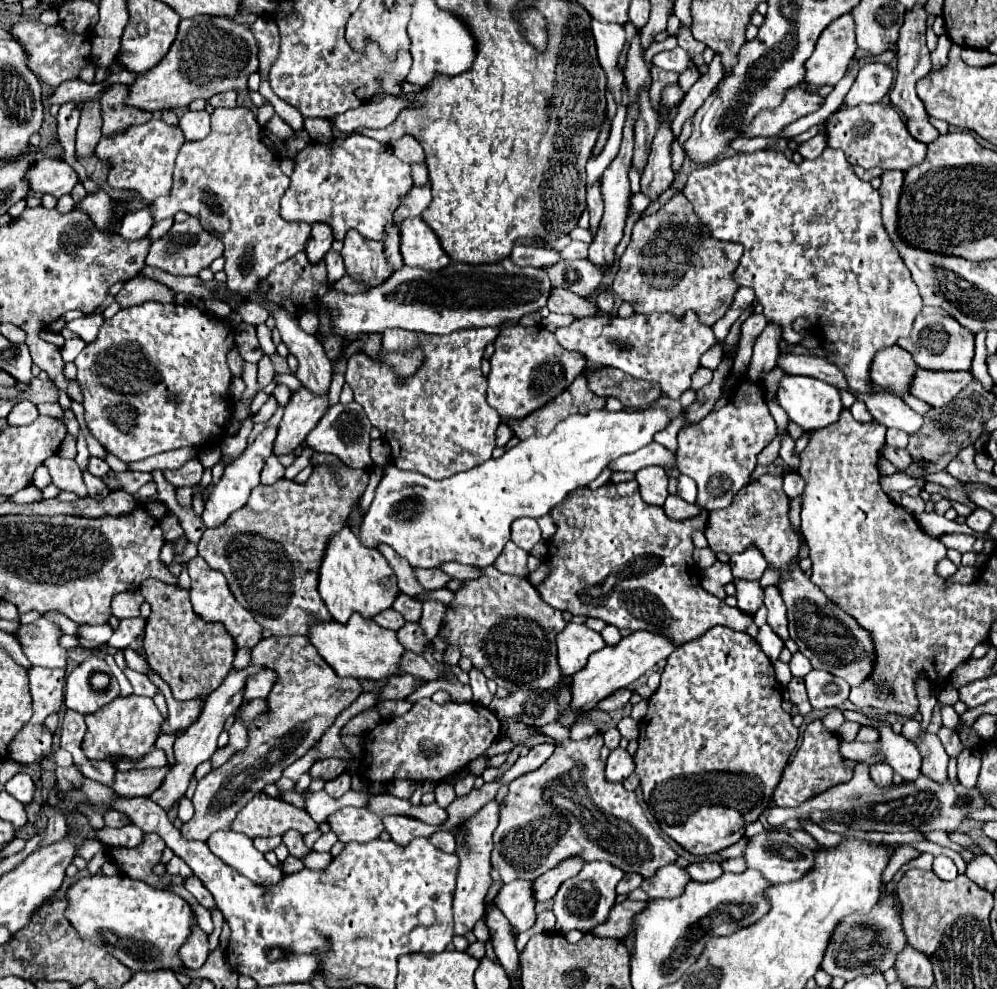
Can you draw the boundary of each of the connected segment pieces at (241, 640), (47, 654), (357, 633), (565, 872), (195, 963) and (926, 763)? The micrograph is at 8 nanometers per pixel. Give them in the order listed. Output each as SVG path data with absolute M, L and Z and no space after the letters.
M195 557L187 563L187 571L189 571L189 577L191 577L191 589L189 589L189 601L195 609L195 613L199 617L203 617L203 621L209 621L209 623L223 623L223 627L231 633L237 649L241 647L247 647L247 649L253 649L257 645L257 641L261 639L261 631L263 627L251 617L251 613L247 613L247 609L243 609L237 599L233 597L233 593L229 591L229 585L227 585L227 579L223 577L223 573L211 569L203 557Z
M39 617L31 625L21 625L19 643L33 665L49 669L65 667L67 651L59 645L61 633L63 631L57 623L53 623L47 617Z
M355 613L347 625L341 625L337 621L315 623L311 627L309 639L317 647L321 657L341 677L355 677L355 679L369 679L369 681L389 679L393 675L399 675L399 661L405 653L395 631L383 629L373 621L367 621L359 613Z
M569 857L567 861L561 861L559 867L549 869L547 873L543 873L543 877L533 881L533 897L535 897L535 901L537 903L549 901L555 895L555 891L559 889L559 885L563 881L567 881L569 877L573 877L575 873L579 873L583 865L585 863L579 861L577 857Z
M195 921L195 929L193 933L189 935L187 943L181 947L179 951L183 963L187 969L201 969L203 963L207 961L207 955L209 955L209 941L207 941L207 935L199 929L197 921Z
M907 719L903 723L903 737L911 739L921 755L923 755L923 767L921 767L921 773L925 777L929 777L931 781L937 781L937 783L943 783L947 779L947 761L949 761L949 755L947 755L939 737L933 735L933 733L919 733L919 723L915 719Z

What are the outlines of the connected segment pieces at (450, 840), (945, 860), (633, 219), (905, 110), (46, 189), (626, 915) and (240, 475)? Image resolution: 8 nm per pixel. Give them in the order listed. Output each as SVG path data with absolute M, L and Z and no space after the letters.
M439 831L439 833L433 833L431 839L429 839L437 849L445 851L445 853L455 853L455 837L447 831Z
M935 857L933 873L943 881L951 881L951 879L957 877L957 867L949 857Z
M641 213L639 214L631 214L628 216L626 225L624 228L624 235L622 240L620 241L619 245L617 245L615 249L615 256L616 259L619 259L625 251L627 245L630 243L631 240L631 233L634 225L641 219Z
M917 7L913 11L907 11L905 15L905 23L899 31L899 51L897 51L897 59L899 59L899 65L897 65L897 77L895 77L895 85L889 93L891 97L891 103L893 107L897 107L903 115L907 115L907 129L911 133L913 139L921 141L921 143L931 143L939 137L937 129L927 121L927 113L925 113L925 107L923 107L923 101L919 99L917 91L915 91L915 85L921 77L925 77L929 71L931 71L931 57L929 57L929 51L927 51L927 45L925 45L925 19L927 19L927 13L925 9Z
M43 159L35 163L27 171L27 179L31 183L31 191L49 193L53 197L63 197L73 191L73 187L79 183L79 175L73 167L69 167L65 161L53 161Z
M623 901L623 903L617 903L613 909L611 909L611 917L607 923L595 927L595 935L597 937L615 937L615 939L623 939L633 921L635 921L635 913L643 911L643 905L647 905L647 901Z
M265 427L263 433L257 435L255 443L247 451L243 451L231 465L225 467L225 473L223 473L221 481L213 487L211 497L205 503L205 511L201 515L205 527L217 527L217 525L221 525L223 521L227 521L227 517L231 513L235 513L237 509L241 509L247 503L249 493L259 485L259 473L263 469L265 459L273 453L273 441L275 441L275 437L277 437L277 427Z

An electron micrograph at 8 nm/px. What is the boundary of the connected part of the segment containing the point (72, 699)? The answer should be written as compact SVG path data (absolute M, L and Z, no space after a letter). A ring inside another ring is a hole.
M89 655L81 665L77 665L65 681L65 705L81 715L95 713L103 705L111 703L111 699L119 697L119 683L113 677L109 665L99 655ZM95 673L105 673L109 677L109 685L103 691L95 691L91 687L91 677Z

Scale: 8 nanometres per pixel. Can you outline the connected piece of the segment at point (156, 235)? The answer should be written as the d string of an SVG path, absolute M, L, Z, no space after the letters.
M170 217L153 225L153 227L149 231L151 243L163 237L163 235L165 235L165 233L167 233L167 231L169 231L169 229L172 227L173 223L174 219L173 217Z

